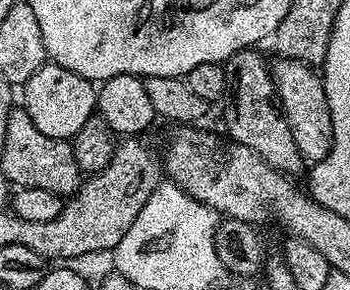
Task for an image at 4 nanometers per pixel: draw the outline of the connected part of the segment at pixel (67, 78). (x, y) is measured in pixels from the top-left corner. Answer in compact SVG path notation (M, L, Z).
M46 61L39 70L31 73L23 85L23 91L23 109L31 121L35 121L35 129L39 129L39 133L47 133L47 137L72 140L97 109L97 87L79 73L73 73L52 61Z

